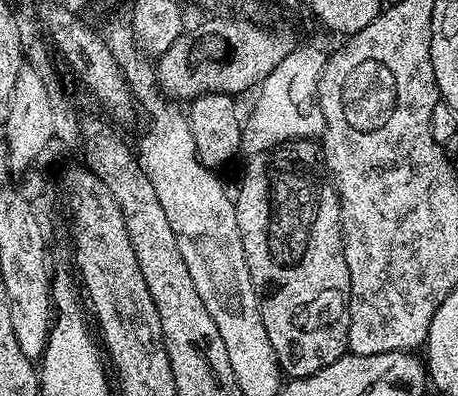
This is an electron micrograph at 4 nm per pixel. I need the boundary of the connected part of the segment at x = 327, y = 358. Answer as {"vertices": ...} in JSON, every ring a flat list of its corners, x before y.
{"vertices":[[294,138,262,154,254,154,248,161,249,167,241,178,237,194,235,190,235,201,251,284,255,284,263,328,267,328,282,371,290,379,306,378,327,368,327,364,335,364,349,345,351,276,345,248,341,245,341,205,316,141]]}

